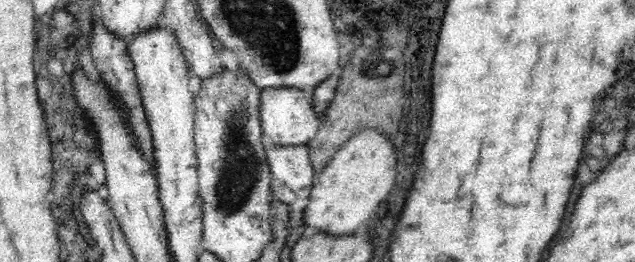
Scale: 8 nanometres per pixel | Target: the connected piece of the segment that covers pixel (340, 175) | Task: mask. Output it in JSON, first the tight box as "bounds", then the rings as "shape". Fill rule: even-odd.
{"bounds":[303,127,397,234],"shape":[[[372,127],[362,128],[352,136],[316,176],[303,212],[306,228],[334,234],[359,230],[371,223],[376,207],[393,193],[397,153],[392,137]]]}

